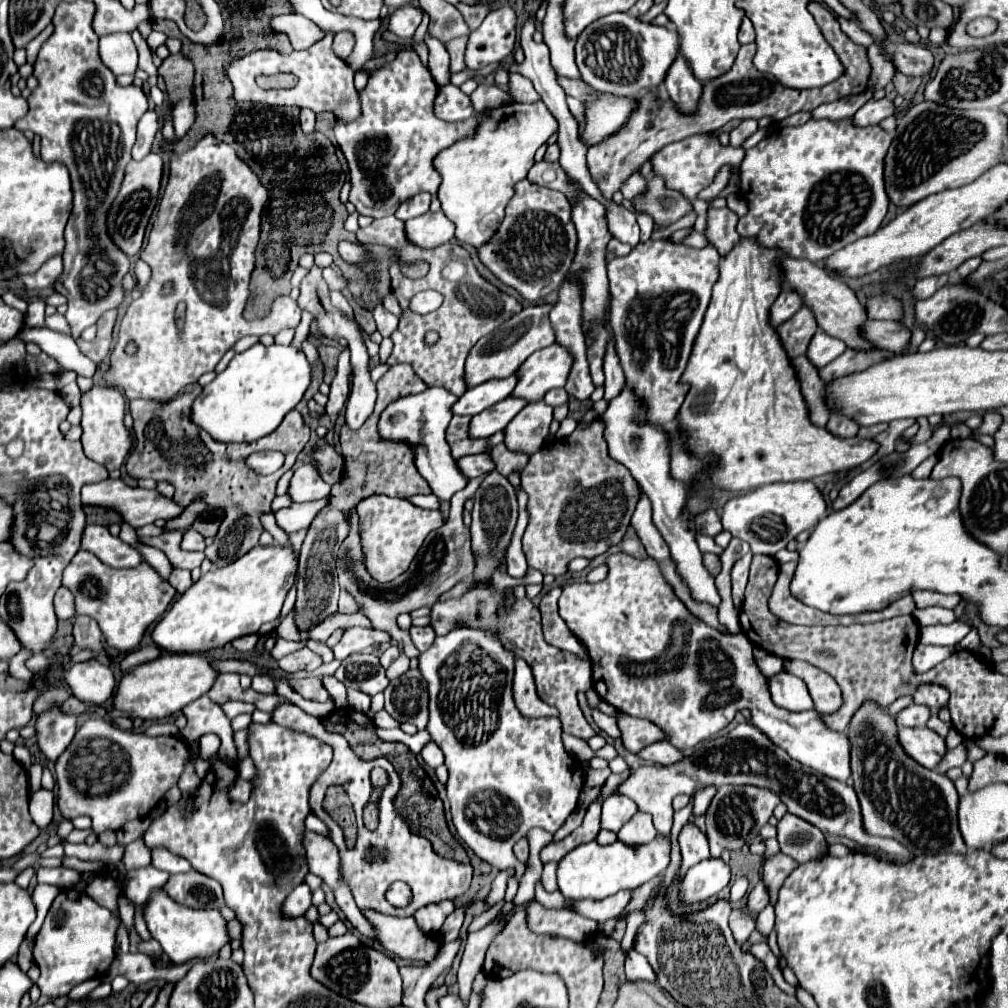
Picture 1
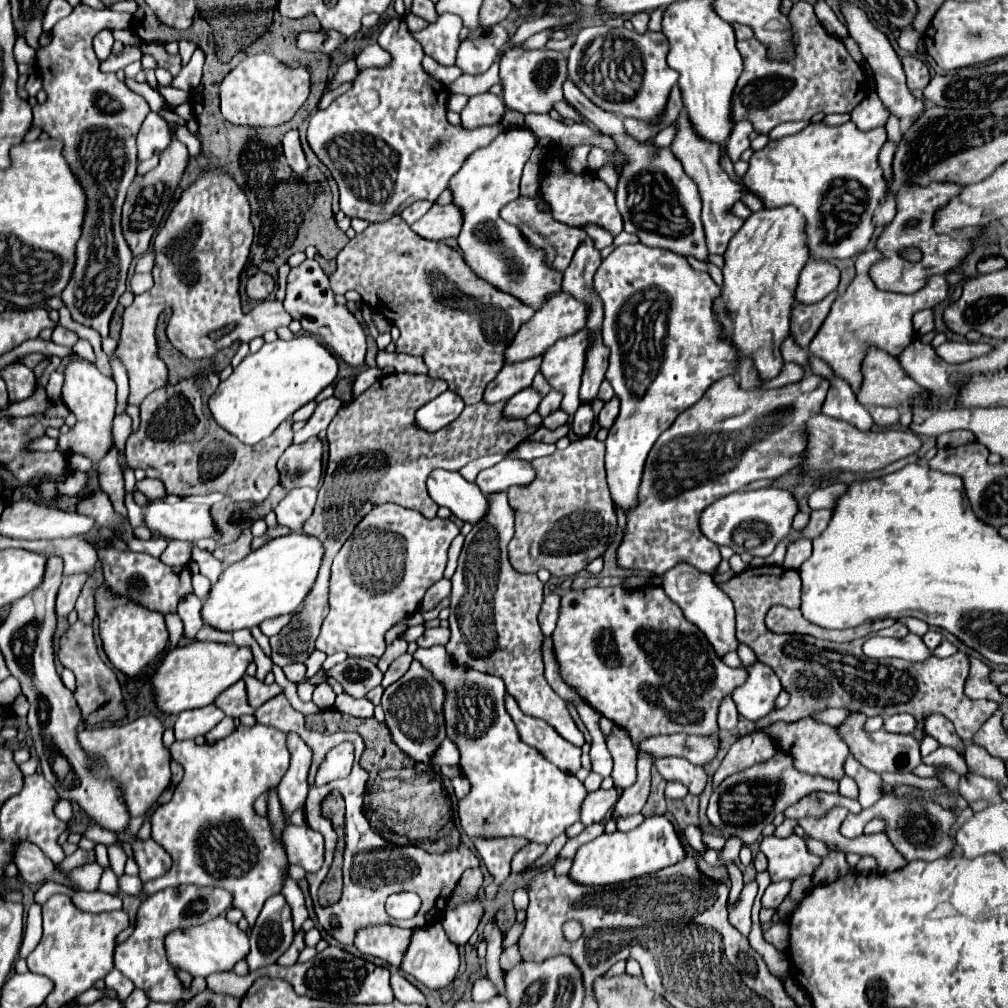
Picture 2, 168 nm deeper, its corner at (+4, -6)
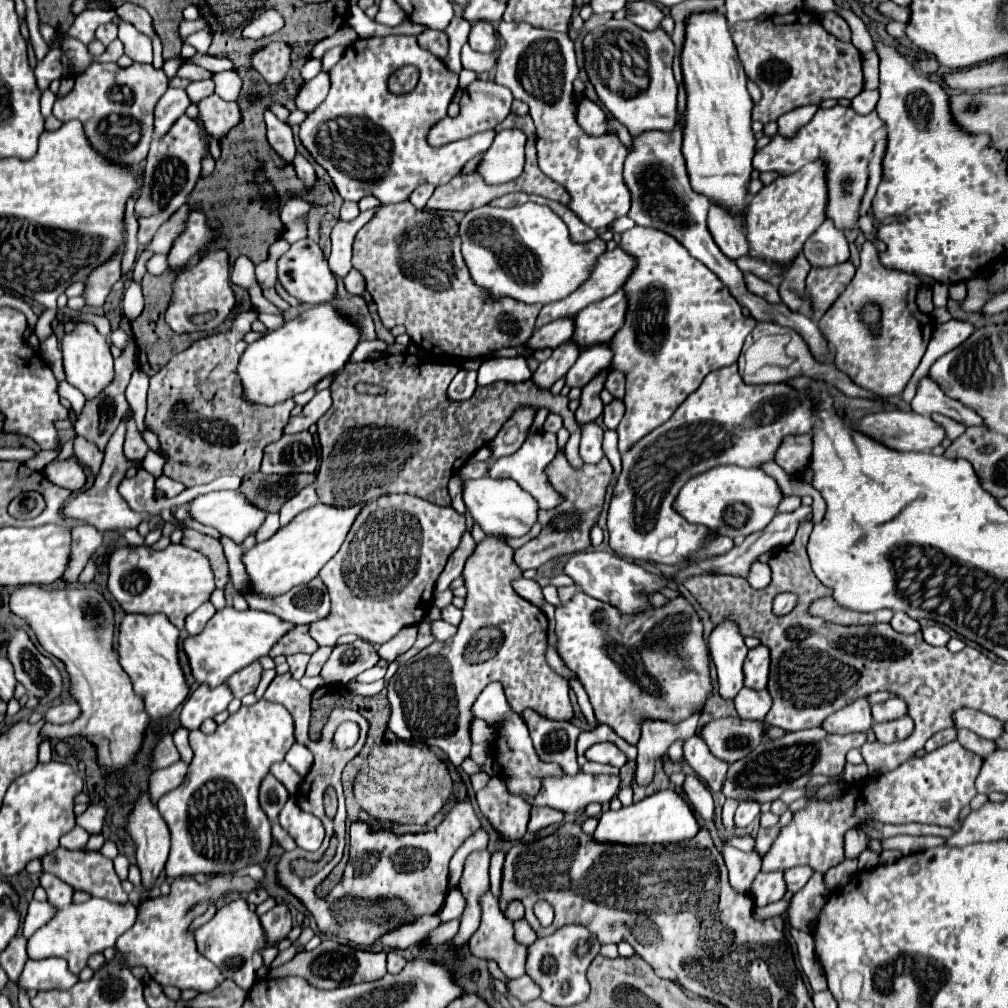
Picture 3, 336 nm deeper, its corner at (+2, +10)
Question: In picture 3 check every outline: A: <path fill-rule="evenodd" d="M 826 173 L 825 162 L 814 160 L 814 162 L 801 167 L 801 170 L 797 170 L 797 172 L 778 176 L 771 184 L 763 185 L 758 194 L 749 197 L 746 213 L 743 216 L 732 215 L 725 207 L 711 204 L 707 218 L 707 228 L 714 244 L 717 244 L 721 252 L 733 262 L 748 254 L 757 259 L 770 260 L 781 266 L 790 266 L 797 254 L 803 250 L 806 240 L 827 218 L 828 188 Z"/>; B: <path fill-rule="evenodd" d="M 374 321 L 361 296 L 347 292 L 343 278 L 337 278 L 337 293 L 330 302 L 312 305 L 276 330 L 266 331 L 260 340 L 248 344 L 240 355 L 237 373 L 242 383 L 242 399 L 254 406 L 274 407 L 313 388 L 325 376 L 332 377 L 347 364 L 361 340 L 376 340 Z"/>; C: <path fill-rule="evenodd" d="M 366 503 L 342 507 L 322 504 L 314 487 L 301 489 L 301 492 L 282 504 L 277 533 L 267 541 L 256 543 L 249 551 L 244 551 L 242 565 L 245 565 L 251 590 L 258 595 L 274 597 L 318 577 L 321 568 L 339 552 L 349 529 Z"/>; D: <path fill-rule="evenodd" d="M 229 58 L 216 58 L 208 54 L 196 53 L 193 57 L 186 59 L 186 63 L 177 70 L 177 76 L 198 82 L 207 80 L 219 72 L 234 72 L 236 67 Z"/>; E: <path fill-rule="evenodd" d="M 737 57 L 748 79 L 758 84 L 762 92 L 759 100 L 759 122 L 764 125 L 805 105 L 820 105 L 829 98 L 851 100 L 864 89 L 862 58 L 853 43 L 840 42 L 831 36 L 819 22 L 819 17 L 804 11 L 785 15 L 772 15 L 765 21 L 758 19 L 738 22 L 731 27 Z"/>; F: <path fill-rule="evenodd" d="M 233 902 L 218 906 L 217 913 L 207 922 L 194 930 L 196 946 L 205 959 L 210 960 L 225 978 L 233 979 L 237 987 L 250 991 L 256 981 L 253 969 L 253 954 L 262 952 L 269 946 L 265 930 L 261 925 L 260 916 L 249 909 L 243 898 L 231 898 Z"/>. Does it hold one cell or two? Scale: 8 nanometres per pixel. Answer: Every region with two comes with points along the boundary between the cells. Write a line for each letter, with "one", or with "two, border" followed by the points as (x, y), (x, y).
A: two, border (743, 216), (743, 228), (748, 244), (748, 253)
B: two, border (329, 302), (358, 328), (361, 332), (360, 340)
C: two, border (318, 503), (301, 511), (280, 527)
D: two, border (186, 63), (201, 65), (213, 74)
E: one
F: one

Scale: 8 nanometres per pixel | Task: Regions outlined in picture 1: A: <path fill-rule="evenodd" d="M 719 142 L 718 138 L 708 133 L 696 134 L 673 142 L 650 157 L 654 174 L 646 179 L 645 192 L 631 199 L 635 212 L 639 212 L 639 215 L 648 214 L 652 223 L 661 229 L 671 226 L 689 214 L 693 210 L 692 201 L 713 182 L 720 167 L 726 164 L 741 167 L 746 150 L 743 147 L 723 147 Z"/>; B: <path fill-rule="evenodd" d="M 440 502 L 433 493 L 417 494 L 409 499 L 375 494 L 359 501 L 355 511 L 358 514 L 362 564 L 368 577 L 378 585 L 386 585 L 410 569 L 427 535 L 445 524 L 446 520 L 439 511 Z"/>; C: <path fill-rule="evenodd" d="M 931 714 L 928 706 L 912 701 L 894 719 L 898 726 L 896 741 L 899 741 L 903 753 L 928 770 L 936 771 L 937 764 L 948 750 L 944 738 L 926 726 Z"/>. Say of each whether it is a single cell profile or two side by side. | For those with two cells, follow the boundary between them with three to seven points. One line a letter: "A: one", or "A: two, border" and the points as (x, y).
A: two, border (654, 173), (659, 174), (665, 180), (667, 186), (680, 190), (691, 201)
B: two, border (407, 499), (421, 507), (438, 510)
C: two, border (925, 725), (900, 725), (898, 727)

